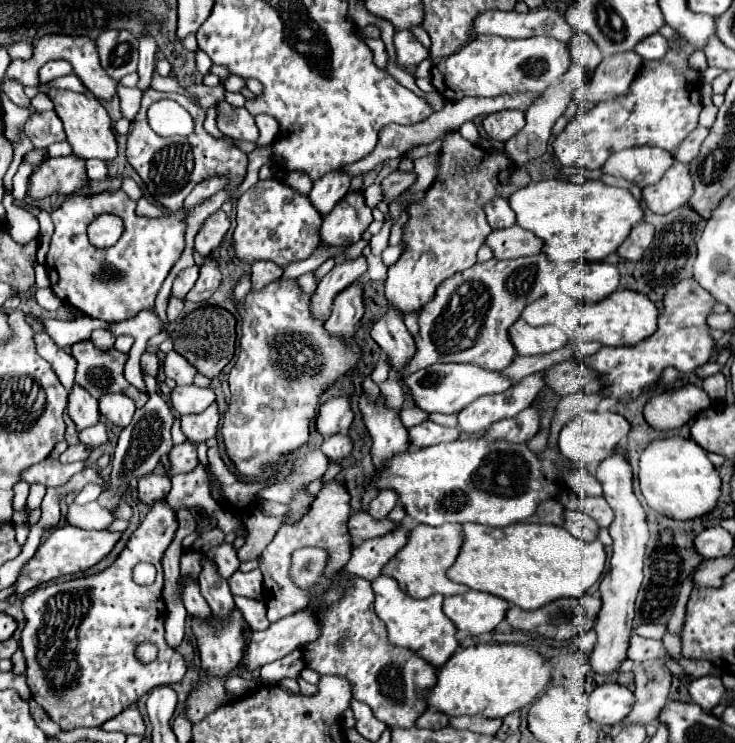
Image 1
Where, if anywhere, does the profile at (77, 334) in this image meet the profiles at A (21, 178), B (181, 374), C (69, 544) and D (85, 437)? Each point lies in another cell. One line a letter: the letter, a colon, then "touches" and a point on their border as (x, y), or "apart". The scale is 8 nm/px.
A: apart
B: apart
C: apart
D: apart

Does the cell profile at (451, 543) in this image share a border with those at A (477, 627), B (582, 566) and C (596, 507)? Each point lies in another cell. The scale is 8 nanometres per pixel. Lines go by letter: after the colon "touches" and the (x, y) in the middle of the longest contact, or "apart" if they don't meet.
A: touches (456, 594)
B: touches (455, 561)
C: apart

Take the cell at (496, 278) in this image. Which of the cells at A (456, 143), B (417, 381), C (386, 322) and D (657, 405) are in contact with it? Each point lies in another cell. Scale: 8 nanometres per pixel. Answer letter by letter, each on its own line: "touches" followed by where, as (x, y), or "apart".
A: touches (444, 280)
B: touches (453, 362)
C: touches (411, 357)
D: apart

